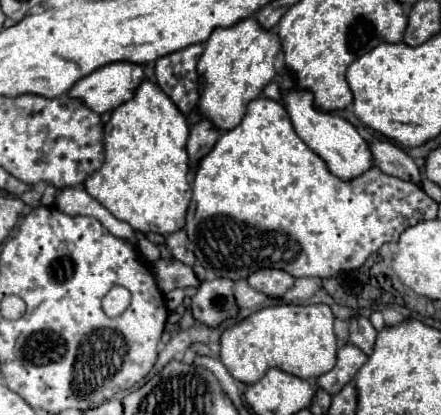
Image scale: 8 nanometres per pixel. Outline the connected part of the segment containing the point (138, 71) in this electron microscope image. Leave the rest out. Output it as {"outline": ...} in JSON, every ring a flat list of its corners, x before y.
{"outline":[[116,61,80,79,68,95,82,99,96,113,106,113,130,101,144,79,144,65]]}

